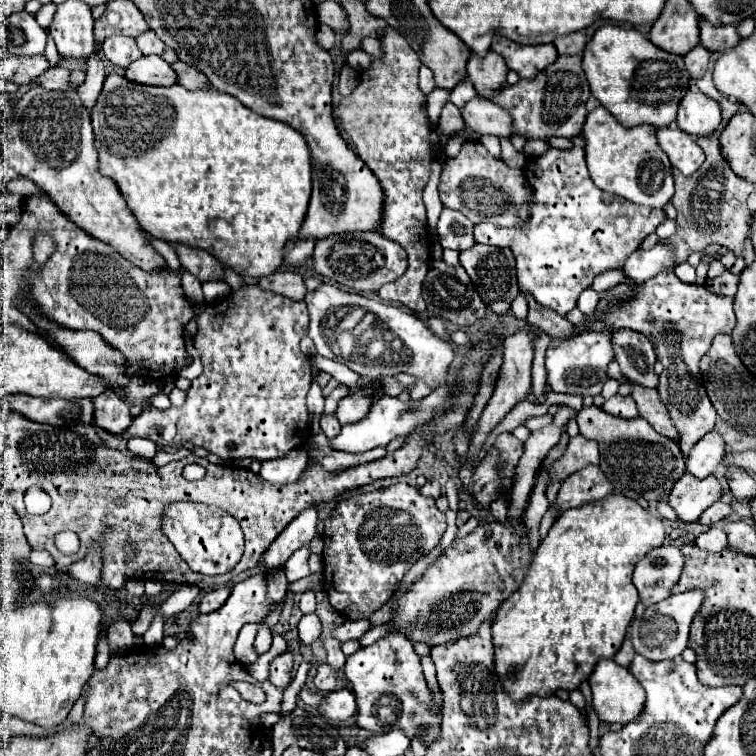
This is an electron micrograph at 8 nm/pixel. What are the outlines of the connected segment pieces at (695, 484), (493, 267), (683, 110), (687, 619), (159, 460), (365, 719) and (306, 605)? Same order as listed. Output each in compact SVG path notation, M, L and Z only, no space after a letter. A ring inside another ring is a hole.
M683 475L673 485L667 503L677 513L677 521L685 525L697 521L709 505L719 501L719 497L721 497L721 485L713 475L703 481L695 481L693 477Z
M475 243L467 251L461 253L461 265L465 267L467 275L471 277L473 285L479 289L479 295L483 301L489 305L491 311L497 315L505 315L511 307L511 301L519 295L519 285L517 285L517 273L515 273L515 257L511 249L499 249L495 245L481 245Z
M687 91L679 103L677 125L689 135L711 135L721 123L721 107L717 101L699 91Z
M687 591L687 593L679 593L679 595L671 595L651 607L645 609L641 619L635 619L631 623L631 643L633 643L633 651L643 655L649 661L663 661L663 659L673 659L677 655L683 653L683 649L687 647L687 637L689 637L689 627L691 621L695 617L695 613L699 611L699 605L703 601L703 593L701 591Z
M182 448L182 450L176 453L167 453L162 449L158 449L155 457L153 458L153 464L155 467L159 468L171 461L178 461L180 459L183 459L189 454L191 454L191 450L187 448Z
M397 633L385 635L377 643L347 657L343 671L357 697L357 725L361 729L375 735L401 729L409 739L413 739L421 727L425 747L435 743L439 737L441 715L433 709L433 693L423 677L421 657L415 653L413 643L407 641L407 637Z
M315 587L315 589L309 589L309 591L305 591L303 595L301 595L301 599L299 599L299 609L303 611L303 613L313 613L315 611L315 593L319 591L319 587Z

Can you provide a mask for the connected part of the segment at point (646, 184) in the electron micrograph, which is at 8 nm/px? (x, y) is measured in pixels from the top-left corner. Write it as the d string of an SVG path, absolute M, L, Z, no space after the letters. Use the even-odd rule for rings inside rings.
M597 107L587 115L583 135L587 139L587 167L593 183L617 197L627 201L665 207L673 197L673 175L667 155L661 151L655 139L655 129L651 125L623 127L605 107Z

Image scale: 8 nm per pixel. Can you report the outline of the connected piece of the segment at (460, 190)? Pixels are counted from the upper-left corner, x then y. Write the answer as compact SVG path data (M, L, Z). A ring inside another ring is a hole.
M467 141L463 143L457 157L463 157L463 163L457 159L447 159L441 183L439 183L439 195L443 207L463 211L467 219L473 223L493 223L499 227L515 227L521 225L519 207L529 199L531 189L527 189L525 177L521 169L511 169L503 161L493 159L487 149L479 141Z

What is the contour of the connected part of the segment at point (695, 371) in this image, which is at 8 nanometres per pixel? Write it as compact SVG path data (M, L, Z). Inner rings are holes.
M663 271L647 279L645 283L635 285L633 299L615 303L603 321L589 325L591 331L601 331L605 327L607 329L629 327L633 331L647 335L647 339L653 343L657 359L663 363L657 391L659 397L667 403L671 419L681 433L679 447L687 457L689 449L695 445L695 439L703 435L705 427L709 431L709 427L713 427L717 419L717 411L711 405L703 389L703 381L699 377L699 361L703 353L709 349L715 333L731 333L731 329L735 327L733 299L715 295L707 287L687 285L679 281L673 271ZM689 427L701 429L693 431L691 435Z

